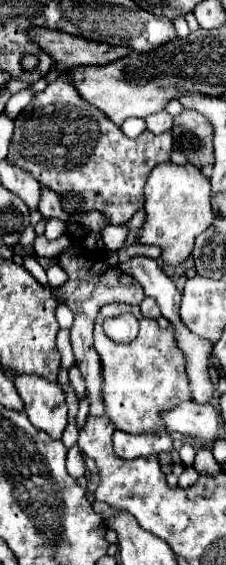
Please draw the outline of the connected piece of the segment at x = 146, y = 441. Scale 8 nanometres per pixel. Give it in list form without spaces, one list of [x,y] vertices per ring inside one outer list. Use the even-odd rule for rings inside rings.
[[[165,429],[157,433],[139,433],[139,435],[127,435],[125,431],[115,431],[113,451],[119,459],[125,459],[125,461],[145,457],[145,455],[157,455],[164,451],[172,454],[174,463],[182,462]]]

